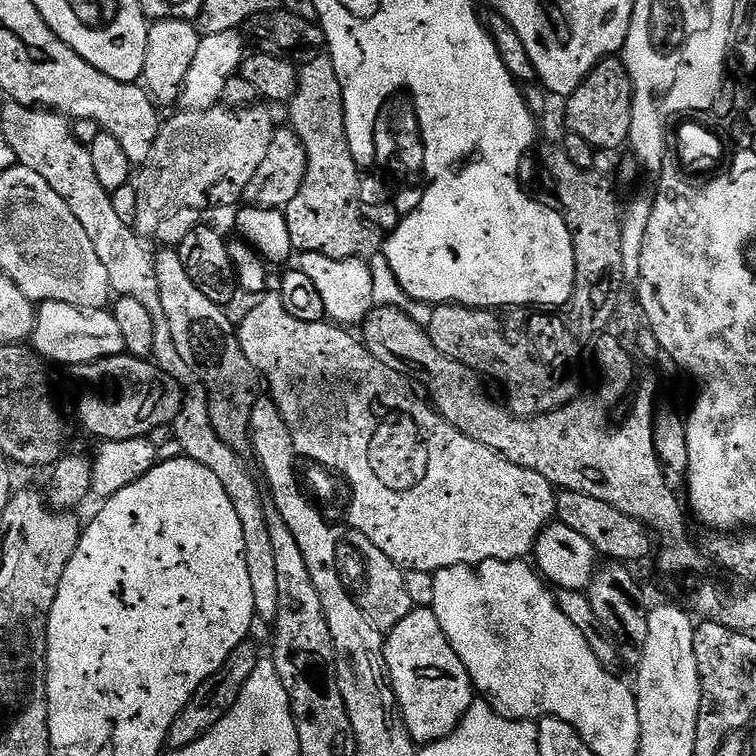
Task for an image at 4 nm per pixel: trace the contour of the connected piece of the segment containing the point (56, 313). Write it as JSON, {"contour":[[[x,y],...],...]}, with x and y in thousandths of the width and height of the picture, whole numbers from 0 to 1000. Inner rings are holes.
{"contour":[[[57,398],[48,415],[48,430],[40,446],[41,459],[60,478],[83,484],[124,479],[164,466],[164,448],[147,411],[136,407],[104,407],[82,399]]]}

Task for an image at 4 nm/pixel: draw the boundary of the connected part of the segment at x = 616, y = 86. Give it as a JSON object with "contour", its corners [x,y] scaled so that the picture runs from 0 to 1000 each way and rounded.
{"contour":[[[824,78],[795,79],[794,86],[772,104],[770,114],[765,114],[765,119],[759,119],[759,124],[750,128],[747,138],[751,138],[746,143],[746,159],[751,163],[750,173],[772,183],[787,198],[815,198],[810,196],[827,194],[831,190],[836,149],[836,110]]]}

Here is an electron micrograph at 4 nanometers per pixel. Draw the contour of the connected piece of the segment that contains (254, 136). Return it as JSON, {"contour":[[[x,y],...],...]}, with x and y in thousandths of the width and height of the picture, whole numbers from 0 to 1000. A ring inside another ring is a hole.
{"contour":[[[287,140],[275,143],[270,148],[251,148],[247,146],[234,147],[234,153],[228,153],[216,160],[212,165],[212,176],[204,188],[204,198],[198,198],[198,209],[193,212],[189,220],[179,229],[177,242],[180,255],[183,257],[183,283],[177,306],[187,315],[201,315],[206,311],[206,300],[214,288],[225,288],[225,283],[231,283],[234,278],[246,278],[247,275],[263,275],[274,278],[280,275],[302,275],[306,270],[316,271],[319,269],[325,246],[331,246],[331,235],[336,235],[336,229],[341,226],[341,220],[351,212],[352,202],[357,194],[357,183],[362,179],[366,171],[364,163],[360,164],[360,153],[352,144],[345,140],[329,140],[325,143],[303,143],[300,140]]]}

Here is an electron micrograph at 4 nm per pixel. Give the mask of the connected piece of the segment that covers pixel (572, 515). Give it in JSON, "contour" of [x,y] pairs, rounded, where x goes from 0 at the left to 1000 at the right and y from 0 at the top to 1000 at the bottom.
{"contour":[[[742,649],[735,657],[734,687],[742,693],[754,696],[754,701],[770,706],[780,722],[786,722],[795,737],[810,743],[837,743],[852,741],[862,730],[864,705],[853,698],[849,690],[823,680],[807,664],[796,664],[796,659],[780,659],[780,653]]]}

